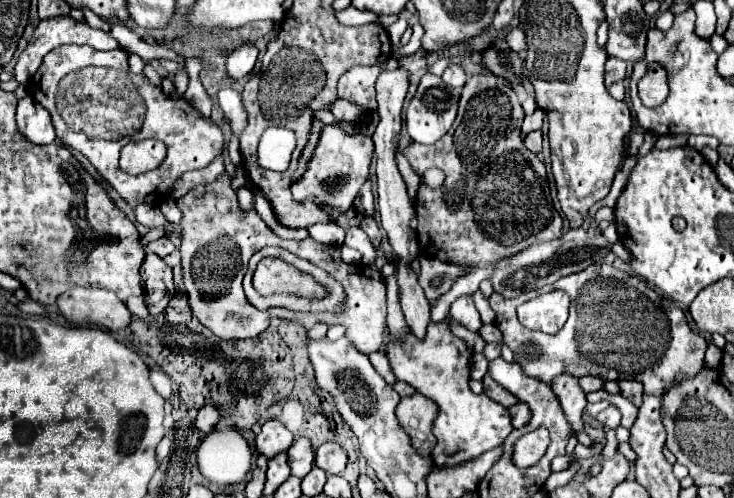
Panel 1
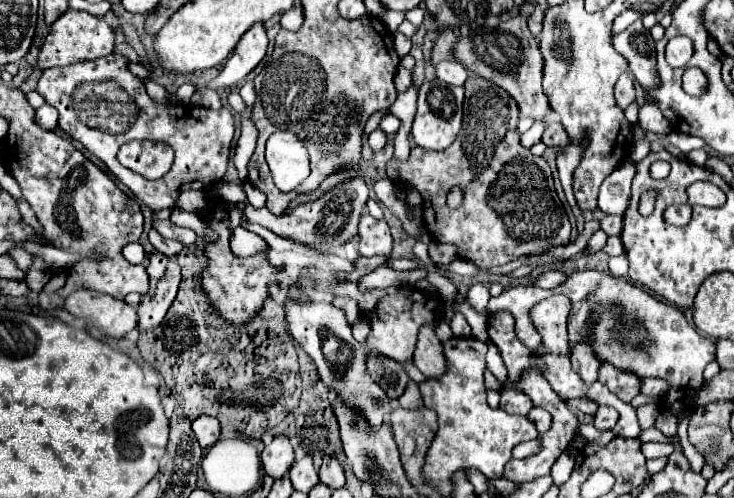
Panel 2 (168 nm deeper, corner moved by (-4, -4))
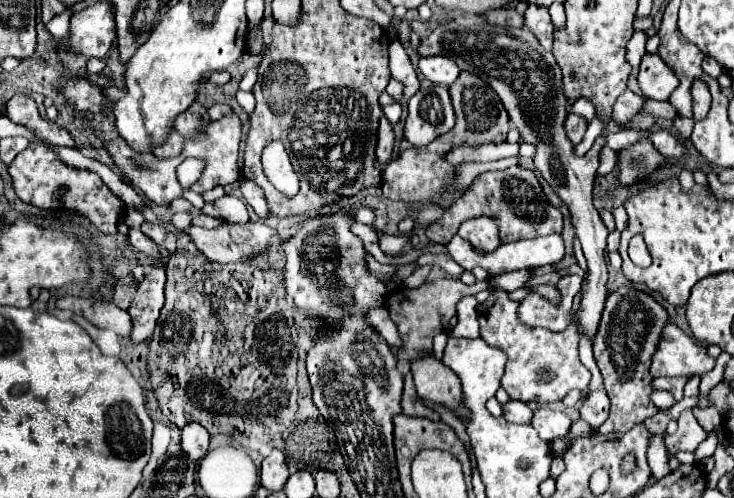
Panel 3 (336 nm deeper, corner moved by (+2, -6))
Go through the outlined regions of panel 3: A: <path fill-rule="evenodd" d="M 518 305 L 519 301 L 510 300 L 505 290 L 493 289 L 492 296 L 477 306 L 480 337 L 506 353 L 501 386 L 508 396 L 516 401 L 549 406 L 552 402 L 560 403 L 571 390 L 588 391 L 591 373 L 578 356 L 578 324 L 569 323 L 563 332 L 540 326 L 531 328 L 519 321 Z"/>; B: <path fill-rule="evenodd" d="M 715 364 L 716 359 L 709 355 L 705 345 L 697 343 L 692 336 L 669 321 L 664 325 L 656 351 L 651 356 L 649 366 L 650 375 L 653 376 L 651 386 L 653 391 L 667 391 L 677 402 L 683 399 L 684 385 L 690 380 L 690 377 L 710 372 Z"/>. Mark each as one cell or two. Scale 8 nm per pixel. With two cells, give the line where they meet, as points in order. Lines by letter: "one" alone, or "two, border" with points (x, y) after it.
A: one
B: two, border (689, 377), (657, 376), (653, 378)

